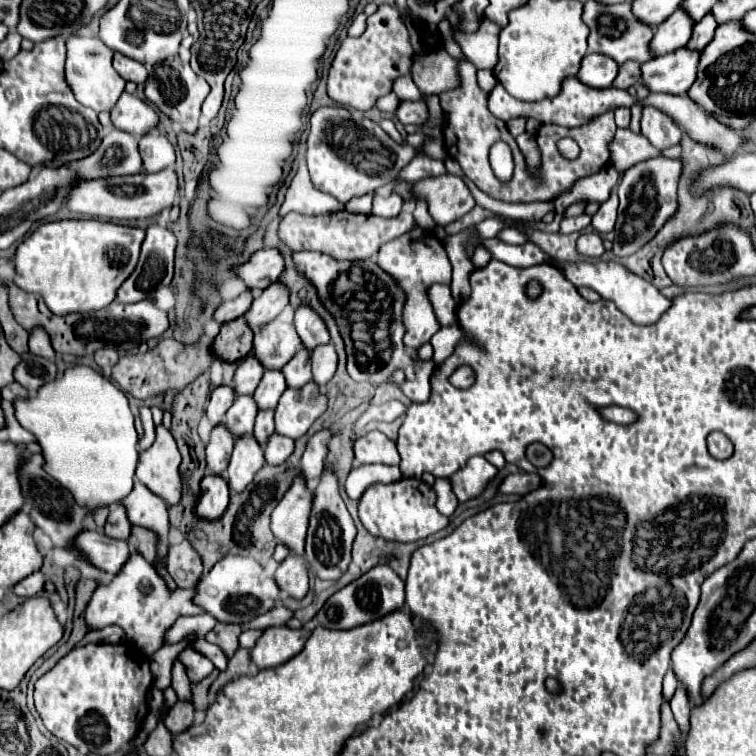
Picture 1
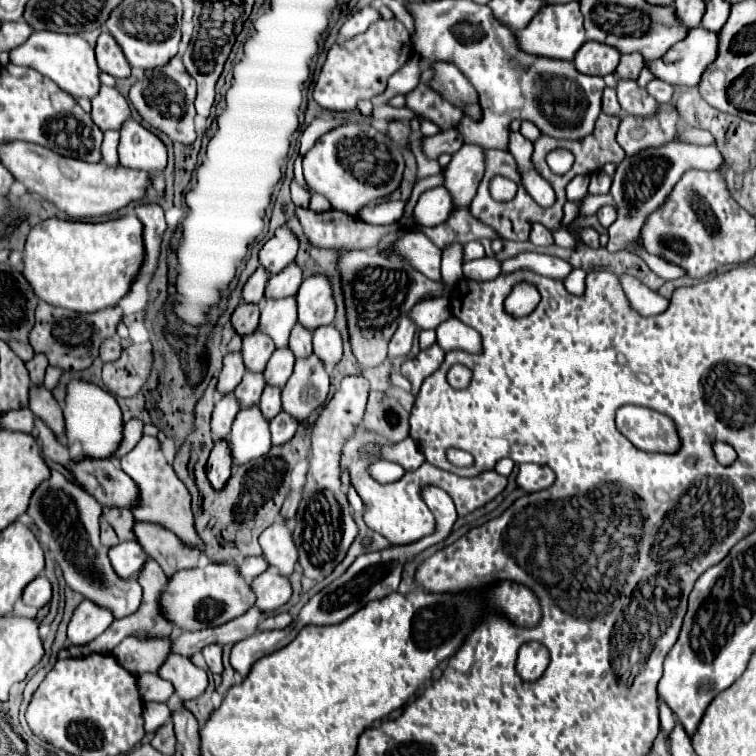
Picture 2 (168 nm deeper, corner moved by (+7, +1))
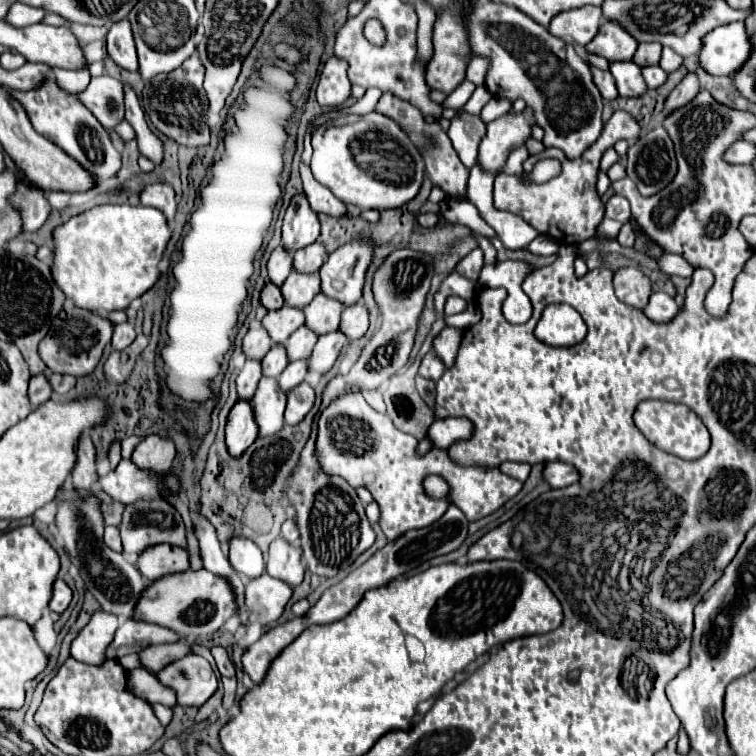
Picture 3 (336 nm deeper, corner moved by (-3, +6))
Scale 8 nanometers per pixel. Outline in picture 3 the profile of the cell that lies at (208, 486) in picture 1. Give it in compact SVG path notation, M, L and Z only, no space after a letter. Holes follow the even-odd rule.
M237 401L229 411L227 427L225 427L227 453L233 459L237 459L247 451L247 447L255 439L257 439L257 431L255 431L255 421L251 419L251 405Z

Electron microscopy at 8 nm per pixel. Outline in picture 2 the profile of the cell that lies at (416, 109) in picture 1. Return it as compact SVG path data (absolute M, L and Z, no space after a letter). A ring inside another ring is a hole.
M419 84L413 92L407 94L407 108L415 110L421 118L433 120L441 130L455 128L463 118L461 108L447 102L429 84Z

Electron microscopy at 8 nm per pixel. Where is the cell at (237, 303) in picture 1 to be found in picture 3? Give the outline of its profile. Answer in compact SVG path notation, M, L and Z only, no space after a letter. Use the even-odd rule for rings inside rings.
M277 247L269 261L267 261L267 273L269 273L269 281L275 283L277 287L283 285L283 281L287 279L287 275L291 273L291 263L293 263L293 253L283 251L283 247Z

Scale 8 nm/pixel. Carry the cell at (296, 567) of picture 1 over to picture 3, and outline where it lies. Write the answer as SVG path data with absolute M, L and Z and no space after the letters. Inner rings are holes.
M263 573L261 577L253 579L245 587L245 605L249 607L249 621L259 619L261 625L277 621L291 595L293 589L285 581L275 579L269 573Z

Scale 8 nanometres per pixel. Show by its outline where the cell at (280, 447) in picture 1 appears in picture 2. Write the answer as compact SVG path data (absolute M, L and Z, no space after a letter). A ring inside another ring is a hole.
M279 412L279 416L275 416L271 420L271 436L273 436L273 444L285 444L293 438L297 430L297 420L293 420L293 416L289 416L287 412Z

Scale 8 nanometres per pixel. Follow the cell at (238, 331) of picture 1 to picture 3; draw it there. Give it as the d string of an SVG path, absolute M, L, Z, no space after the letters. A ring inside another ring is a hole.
M267 283L261 291L261 297L259 297L261 305L267 309L267 311L277 311L283 307L283 295L279 291L279 287L273 287L273 283Z

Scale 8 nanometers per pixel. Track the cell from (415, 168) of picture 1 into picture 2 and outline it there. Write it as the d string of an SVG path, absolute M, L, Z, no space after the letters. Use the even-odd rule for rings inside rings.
M449 128L449 130L441 130L435 136L423 138L423 150L429 158L437 158L439 154L453 154L463 146L461 134L457 132L457 128Z

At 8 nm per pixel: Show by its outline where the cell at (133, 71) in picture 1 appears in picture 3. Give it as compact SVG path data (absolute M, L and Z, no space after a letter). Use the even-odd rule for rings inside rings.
M127 19L115 23L107 35L107 53L109 57L127 71L137 71L137 53L135 53L135 41L131 35L131 25Z

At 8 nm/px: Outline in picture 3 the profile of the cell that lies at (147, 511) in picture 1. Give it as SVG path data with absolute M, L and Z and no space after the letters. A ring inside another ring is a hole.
M127 619L117 629L117 633L115 633L113 641L109 643L109 649L105 651L105 655L109 659L119 659L127 653L139 653L141 649L145 649L149 645L173 643L177 639L179 639L179 635L171 629L159 627L155 623L145 623L145 621L139 621L139 619Z

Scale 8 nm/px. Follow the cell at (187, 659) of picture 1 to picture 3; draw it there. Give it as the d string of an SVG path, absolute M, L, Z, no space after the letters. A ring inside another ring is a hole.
M193 653L169 663L157 677L175 689L177 703L183 707L201 707L217 689L217 677L209 661Z

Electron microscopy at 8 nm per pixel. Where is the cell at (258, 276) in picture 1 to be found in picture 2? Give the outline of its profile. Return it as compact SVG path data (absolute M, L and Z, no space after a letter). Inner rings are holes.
M283 224L281 228L275 230L275 236L263 244L259 260L271 274L277 274L295 260L297 250L299 250L297 236L289 230L287 224Z

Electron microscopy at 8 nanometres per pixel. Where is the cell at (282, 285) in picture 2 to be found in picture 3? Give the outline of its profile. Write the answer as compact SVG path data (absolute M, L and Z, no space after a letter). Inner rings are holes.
M315 241L311 243L309 247L301 249L295 253L295 259L293 259L293 271L297 273L303 273L303 275L311 275L311 273L317 273L321 263L323 263L323 255L325 255L325 247L323 243Z

